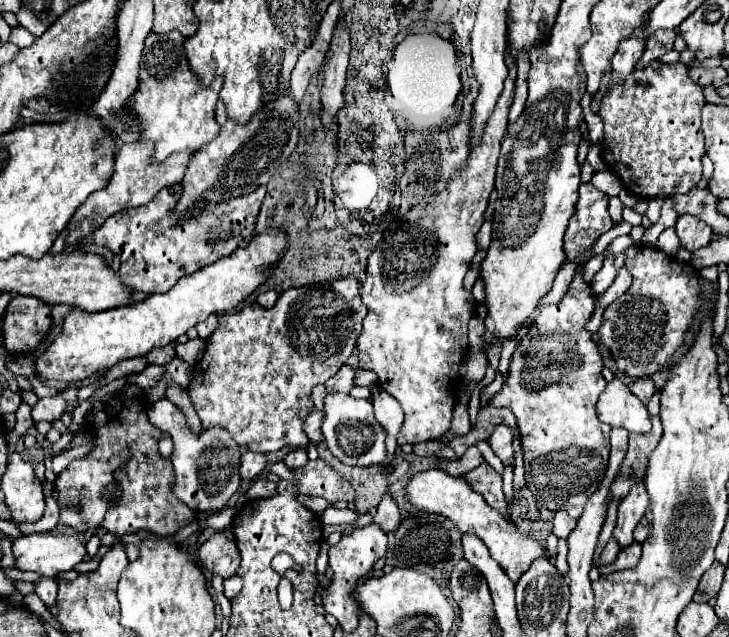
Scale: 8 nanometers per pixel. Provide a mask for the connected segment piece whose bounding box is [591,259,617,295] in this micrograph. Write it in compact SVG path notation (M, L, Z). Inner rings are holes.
M605 259L601 271L595 273L595 277L593 277L593 281L591 281L591 291L593 291L595 295L603 293L603 291L615 281L615 275L617 275L617 271L615 271L615 267L613 267L613 259Z

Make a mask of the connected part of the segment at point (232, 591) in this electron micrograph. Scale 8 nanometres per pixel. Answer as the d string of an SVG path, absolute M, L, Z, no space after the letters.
M237 575L227 577L227 579L223 581L223 593L225 593L227 599L233 599L239 591L241 591L241 579L239 579Z

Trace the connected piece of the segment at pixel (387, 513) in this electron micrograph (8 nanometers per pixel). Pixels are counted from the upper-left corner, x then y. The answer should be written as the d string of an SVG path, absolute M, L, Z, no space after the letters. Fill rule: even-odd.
M389 491L383 493L383 499L377 507L377 513L373 517L373 523L381 525L381 529L385 529L387 533L395 531L399 527L399 521L401 521L401 513L399 513L399 507L395 503L395 499L391 497Z

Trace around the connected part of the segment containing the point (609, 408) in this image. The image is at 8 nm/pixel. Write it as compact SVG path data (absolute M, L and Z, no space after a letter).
M617 377L607 383L601 393L597 401L597 415L603 423L609 423L611 427L625 427L629 433L647 433L651 429L647 407Z

